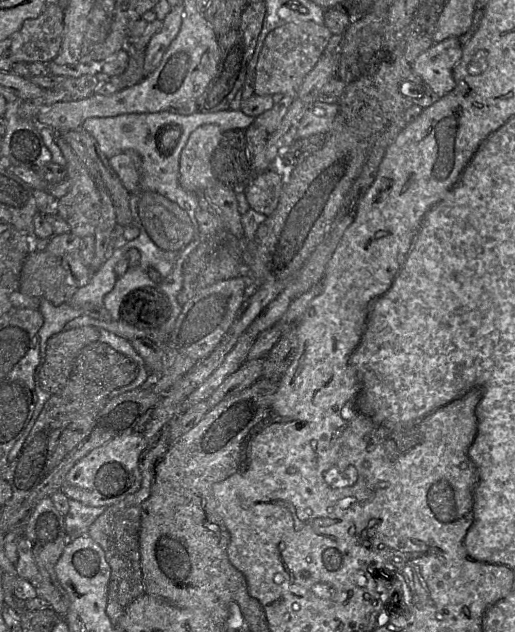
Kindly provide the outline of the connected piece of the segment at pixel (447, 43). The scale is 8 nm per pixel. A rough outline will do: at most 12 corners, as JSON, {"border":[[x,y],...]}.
{"border":[[459,37],[433,43],[411,63],[412,86],[438,97],[455,87]]}

